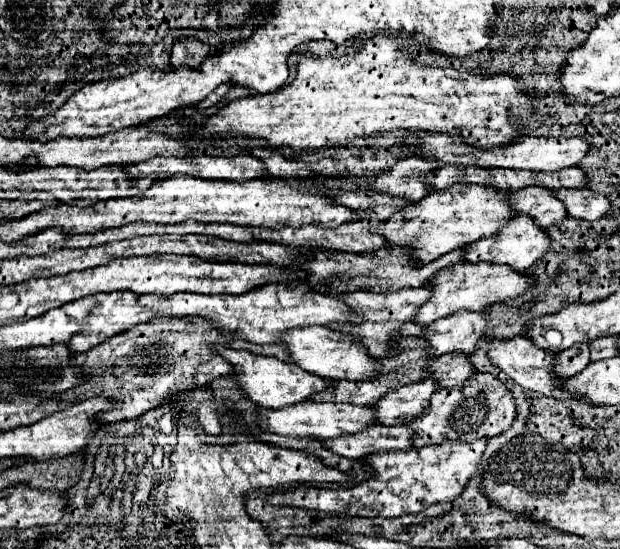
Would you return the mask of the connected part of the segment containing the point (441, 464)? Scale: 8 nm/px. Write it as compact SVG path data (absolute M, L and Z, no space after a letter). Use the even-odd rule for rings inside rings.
M487 438L477 442L459 442L459 444L447 442L439 446L425 446L421 450L379 452L365 456L361 460L367 464L369 470L373 470L373 476L357 486L337 488L337 490L297 486L287 492L275 492L269 498L277 498L277 506L281 500L283 506L337 512L347 516L395 518L403 514L417 514L425 506L455 500L463 492L467 480L477 472L485 446L487 446Z

